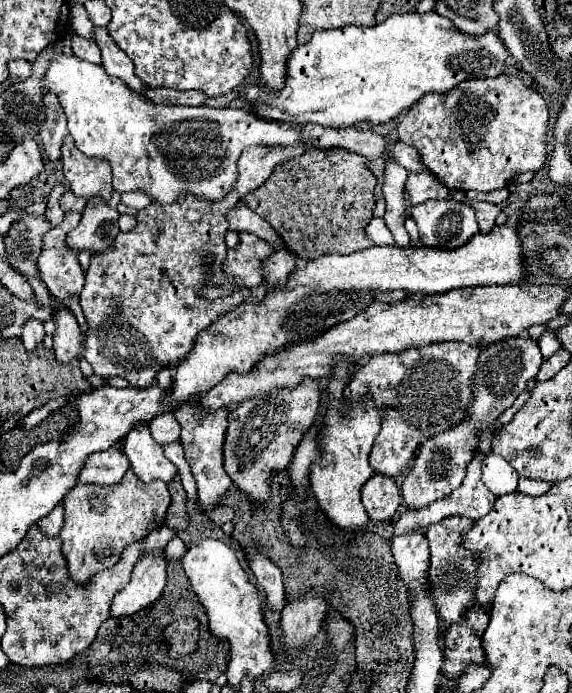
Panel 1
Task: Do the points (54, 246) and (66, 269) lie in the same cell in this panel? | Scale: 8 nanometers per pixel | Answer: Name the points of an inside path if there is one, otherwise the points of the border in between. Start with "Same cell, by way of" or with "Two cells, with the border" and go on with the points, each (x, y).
Same cell, by way of (53, 262)

